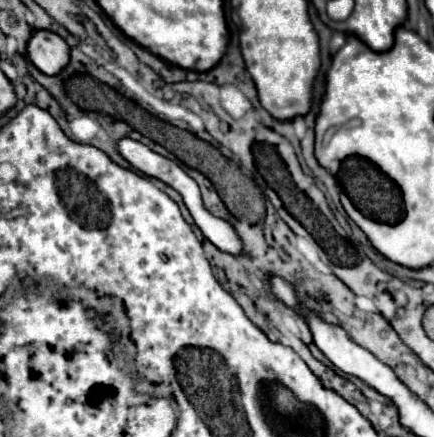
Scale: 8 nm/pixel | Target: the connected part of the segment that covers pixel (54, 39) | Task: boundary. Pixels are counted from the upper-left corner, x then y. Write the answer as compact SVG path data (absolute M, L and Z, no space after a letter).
M39 29L27 41L31 63L45 75L57 75L69 63L69 45L55 33Z

